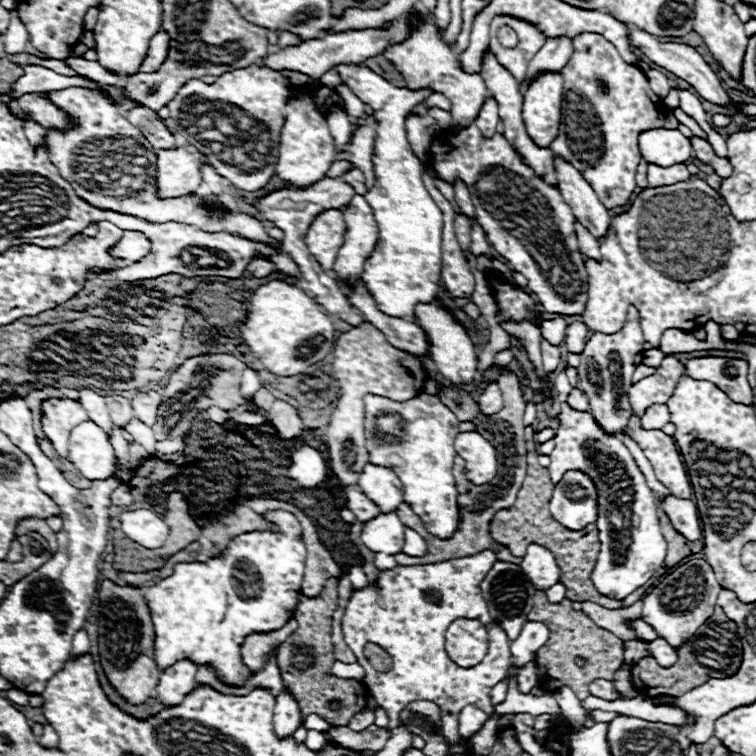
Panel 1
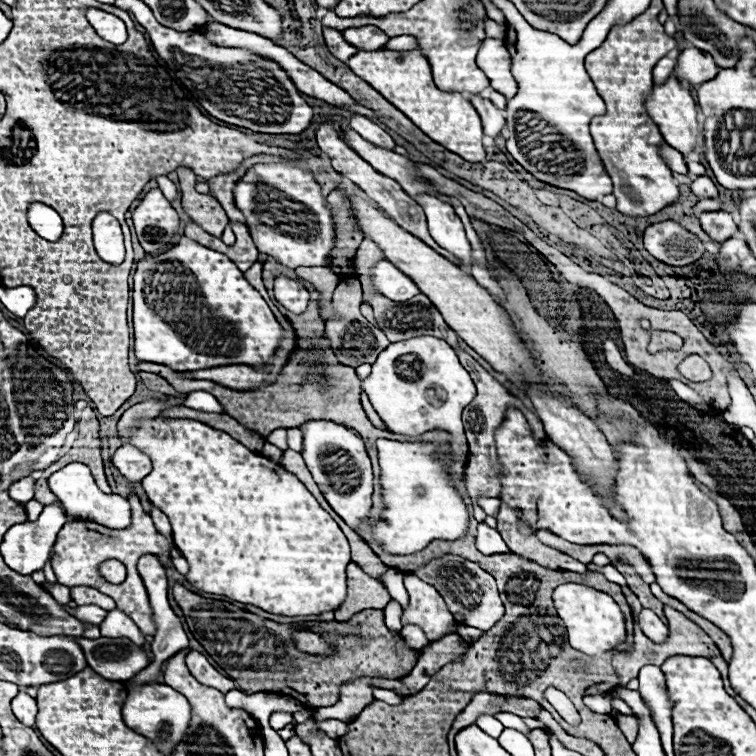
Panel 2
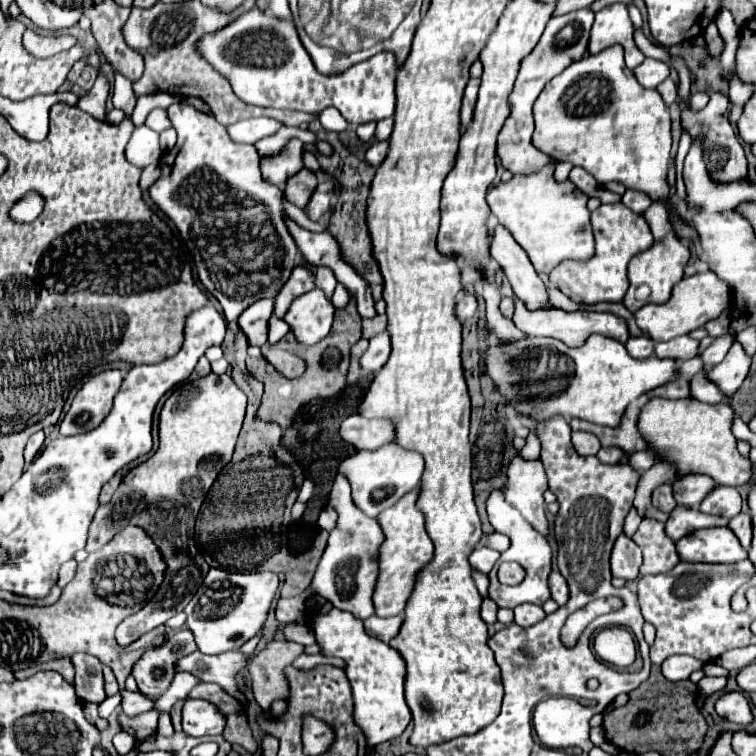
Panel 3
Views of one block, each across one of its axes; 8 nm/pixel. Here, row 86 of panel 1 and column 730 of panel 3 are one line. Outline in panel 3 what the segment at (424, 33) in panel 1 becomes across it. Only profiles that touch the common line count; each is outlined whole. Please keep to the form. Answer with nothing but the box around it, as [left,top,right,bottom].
[638,398,752,486]

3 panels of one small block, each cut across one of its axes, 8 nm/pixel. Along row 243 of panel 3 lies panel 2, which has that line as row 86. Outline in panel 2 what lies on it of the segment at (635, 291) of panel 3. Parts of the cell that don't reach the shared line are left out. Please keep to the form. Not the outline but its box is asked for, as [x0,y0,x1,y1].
[646,78,704,156]

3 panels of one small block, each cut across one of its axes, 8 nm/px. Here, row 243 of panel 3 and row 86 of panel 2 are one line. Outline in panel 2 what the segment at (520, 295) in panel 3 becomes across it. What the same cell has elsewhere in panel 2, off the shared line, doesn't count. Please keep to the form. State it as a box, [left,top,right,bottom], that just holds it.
[476,38,516,98]

